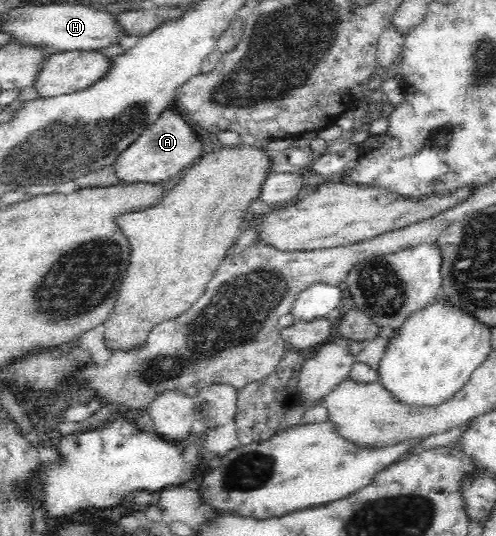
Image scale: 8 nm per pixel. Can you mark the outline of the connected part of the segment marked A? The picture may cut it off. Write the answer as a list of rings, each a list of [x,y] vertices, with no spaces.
[[[174,100],[167,104],[153,124],[147,124],[141,134],[117,156],[114,168],[121,182],[157,183],[170,180],[190,167],[203,154],[201,130],[188,120],[188,113]]]

